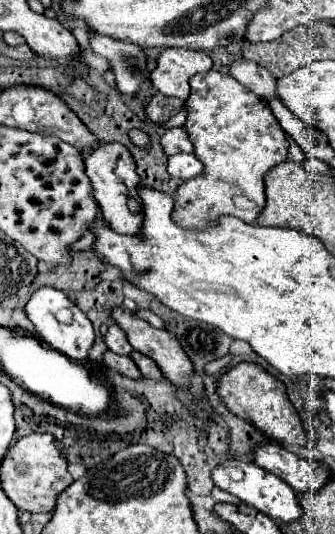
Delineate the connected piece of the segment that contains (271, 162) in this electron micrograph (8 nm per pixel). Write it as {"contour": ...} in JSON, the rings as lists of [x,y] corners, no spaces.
{"contour":[[[218,70],[196,74],[190,80],[190,96],[184,102],[184,108],[188,110],[184,128],[188,132],[190,142],[194,144],[194,156],[204,164],[204,170],[200,176],[184,180],[182,186],[176,190],[174,194],[176,210],[172,218],[176,220],[176,224],[190,230],[212,226],[220,214],[230,214],[248,224],[254,224],[266,202],[264,176],[274,166],[278,166],[280,162],[288,158],[290,142],[286,140],[286,132],[280,128],[272,110],[268,110],[268,104],[262,98],[252,94],[246,86],[236,82],[230,74],[224,74]]]}

